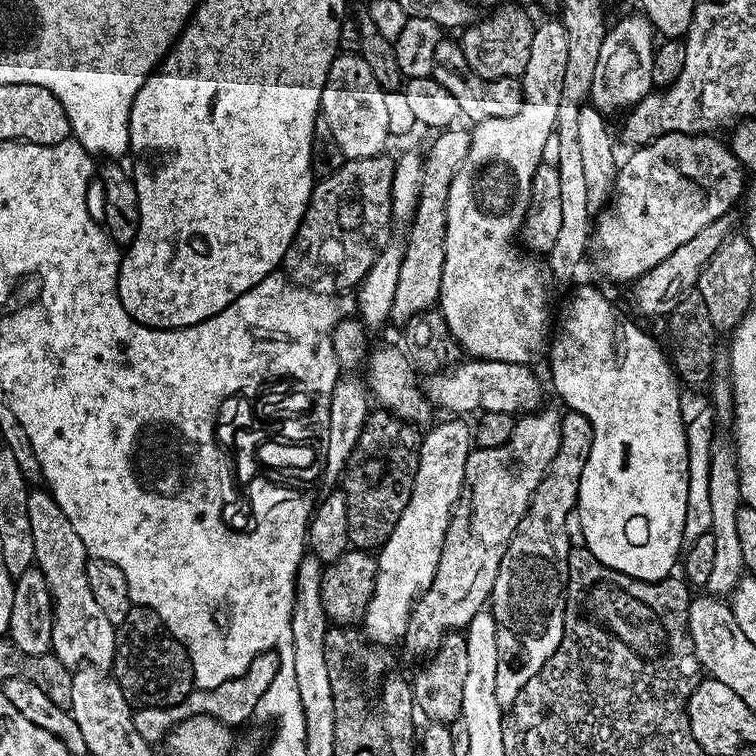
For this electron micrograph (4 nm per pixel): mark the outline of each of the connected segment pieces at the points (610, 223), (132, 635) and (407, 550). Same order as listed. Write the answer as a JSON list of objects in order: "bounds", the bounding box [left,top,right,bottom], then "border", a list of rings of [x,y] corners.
[{"bounds":[594,133,746,282],"border":[[[666,133],[657,137],[648,144],[639,145],[635,149],[636,152],[628,161],[619,165],[616,173],[616,187],[614,195],[611,197],[612,213],[604,214],[595,221],[594,224],[594,244],[600,249],[596,252],[596,268],[608,280],[618,280],[620,282],[631,282],[638,279],[642,274],[646,274],[650,270],[654,270],[654,266],[658,266],[658,262],[662,262],[662,258],[670,258],[670,254],[674,254],[674,250],[678,250],[678,246],[690,242],[690,238],[694,238],[694,234],[698,234],[698,230],[706,230],[706,226],[710,226],[710,222],[714,222],[718,218],[728,216],[731,213],[732,203],[741,199],[742,193],[746,188],[745,169],[742,167],[736,155],[732,152],[731,147],[727,143],[724,144],[720,140],[715,140],[715,135],[688,135],[686,133]]]},{"bounds":[110,606,194,710],"border":[[[133,606],[130,614],[126,614],[126,622],[116,628],[116,649],[110,672],[134,710],[182,702],[194,689],[187,648],[169,634],[162,618],[149,608]]]},{"bounds":[362,418,474,646],"border":[[[448,418],[445,424],[437,428],[429,427],[429,432],[423,433],[410,502],[406,502],[406,510],[402,510],[402,518],[398,518],[394,534],[386,538],[376,556],[374,594],[370,598],[370,606],[366,606],[362,621],[363,635],[373,644],[392,646],[395,640],[396,643],[403,641],[412,608],[420,593],[430,586],[438,570],[442,542],[460,494],[464,491],[466,458],[474,447],[473,429],[469,425],[467,428],[460,420],[463,419]]]}]

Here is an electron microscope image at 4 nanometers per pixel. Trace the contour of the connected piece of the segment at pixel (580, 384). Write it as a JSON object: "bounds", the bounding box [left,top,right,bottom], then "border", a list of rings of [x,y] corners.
{"bounds":[550,284,688,580],"border":[[[584,284],[576,292],[576,297],[569,302],[568,305],[564,308],[564,313],[560,316],[560,333],[555,333],[554,339],[550,344],[550,352],[552,348],[552,388],[554,391],[560,395],[560,400],[565,405],[565,409],[577,412],[582,414],[590,422],[592,427],[592,445],[590,446],[590,458],[586,458],[586,467],[582,469],[582,482],[578,486],[578,498],[576,499],[575,511],[581,516],[581,526],[582,534],[584,535],[584,545],[583,547],[590,550],[590,554],[594,554],[594,558],[598,558],[598,562],[602,562],[606,566],[611,568],[617,568],[622,574],[626,574],[630,578],[635,580],[666,580],[673,575],[672,567],[677,567],[678,561],[682,556],[682,545],[684,544],[684,523],[686,522],[686,498],[688,497],[688,430],[686,427],[686,415],[680,409],[680,391],[682,391],[682,385],[677,377],[676,370],[672,366],[672,362],[669,356],[669,353],[665,351],[662,347],[661,341],[660,344],[651,336],[648,332],[643,332],[638,325],[635,324],[632,320],[627,320],[602,293],[599,292],[596,288],[591,288],[590,285]]]}

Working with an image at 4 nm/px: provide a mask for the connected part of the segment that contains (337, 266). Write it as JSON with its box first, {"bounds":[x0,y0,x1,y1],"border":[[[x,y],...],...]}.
{"bounds":[282,154,395,290],"border":[[[388,154],[357,160],[345,159],[343,166],[334,174],[330,174],[330,178],[315,181],[312,200],[298,226],[294,242],[284,255],[282,268],[287,279],[297,286],[320,286],[324,280],[325,268],[326,271],[332,272],[338,287],[352,290],[359,285],[370,268],[374,266],[380,252],[393,239],[392,188],[395,169],[395,159],[388,157]]]}

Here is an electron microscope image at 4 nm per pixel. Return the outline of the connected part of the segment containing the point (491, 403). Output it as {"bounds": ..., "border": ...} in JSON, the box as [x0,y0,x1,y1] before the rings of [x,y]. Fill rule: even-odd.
{"bounds":[426,359,544,414],"border":[[[465,359],[445,371],[437,371],[429,375],[426,383],[426,395],[437,409],[445,408],[448,414],[464,414],[460,412],[510,412],[513,414],[532,414],[541,407],[544,392],[540,389],[540,380],[531,371],[527,364],[515,364],[514,362],[498,362],[497,360]]]}

